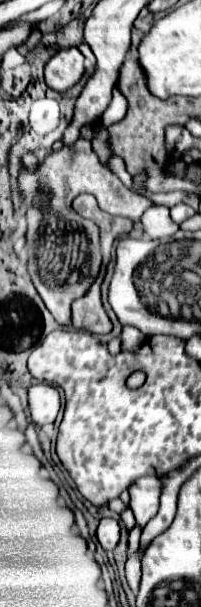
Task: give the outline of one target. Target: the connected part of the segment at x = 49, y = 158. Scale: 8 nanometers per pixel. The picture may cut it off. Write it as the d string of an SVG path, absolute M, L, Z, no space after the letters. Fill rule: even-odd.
M82 139L70 147L62 147L60 151L50 151L36 169L28 169L26 165L22 165L18 175L18 191L22 197L22 207L26 211L26 223L28 223L26 229L26 247L30 249L28 273L46 309L54 315L54 319L62 327L70 327L72 319L72 325L76 329L84 329L86 333L92 335L110 333L112 323L106 311L92 311L92 307L96 305L92 305L92 293L88 293L88 289L92 287L92 283L100 273L102 255L104 259L110 259L114 241L132 231L130 221L134 221L134 225L138 227L144 211L154 203L130 191L114 173L106 169L106 165L102 165L90 141ZM80 193L92 193L98 199L98 203L92 195L80 195ZM112 215L128 217L130 221L112 219ZM100 237L102 237L102 253L100 253Z

